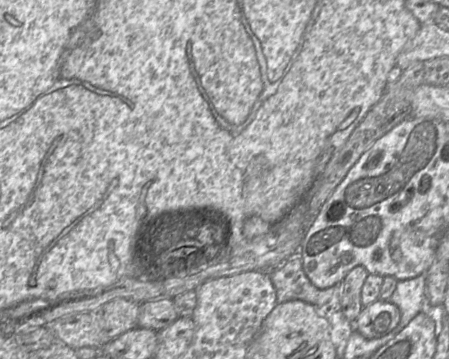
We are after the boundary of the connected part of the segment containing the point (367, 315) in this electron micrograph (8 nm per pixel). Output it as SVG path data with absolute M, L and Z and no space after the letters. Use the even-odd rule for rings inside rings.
M378 299L362 308L354 321L354 329L365 338L379 338L396 328L400 319L401 312L396 305Z

